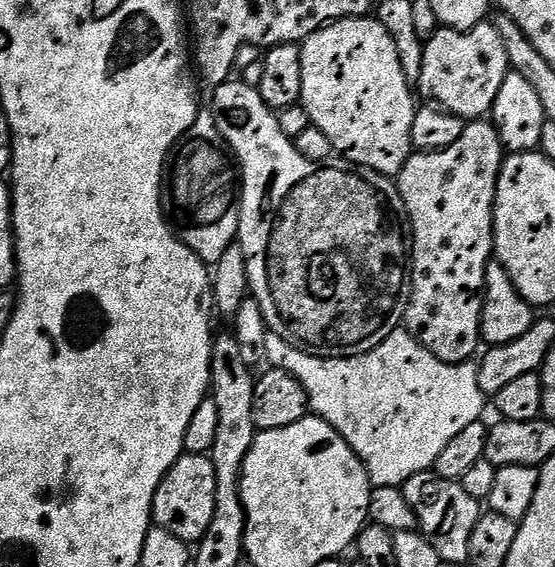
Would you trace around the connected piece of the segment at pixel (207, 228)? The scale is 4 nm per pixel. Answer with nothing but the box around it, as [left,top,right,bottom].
[161,111,241,266]

